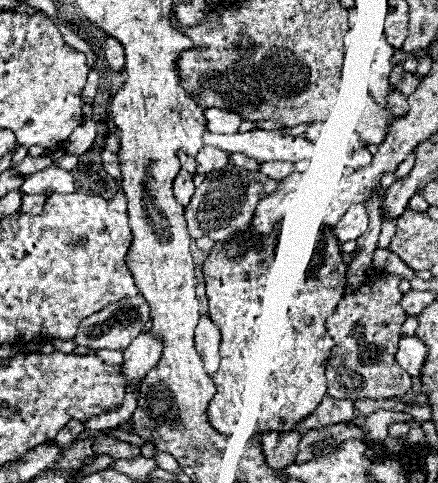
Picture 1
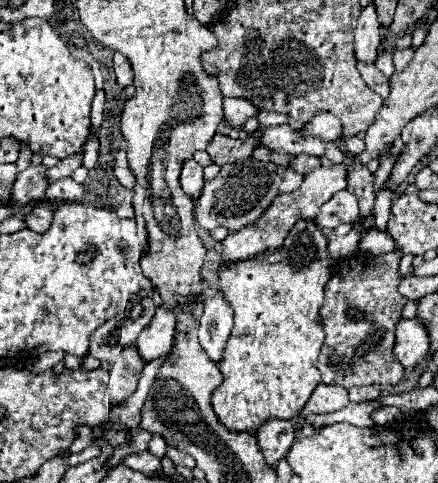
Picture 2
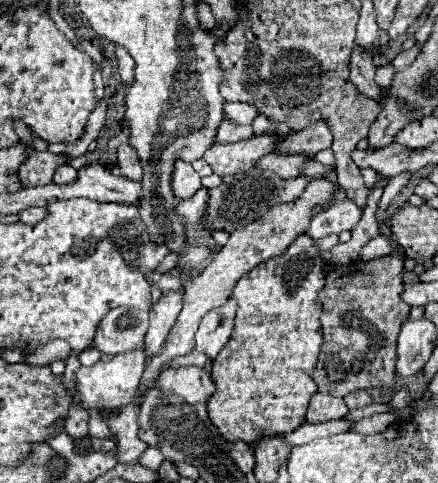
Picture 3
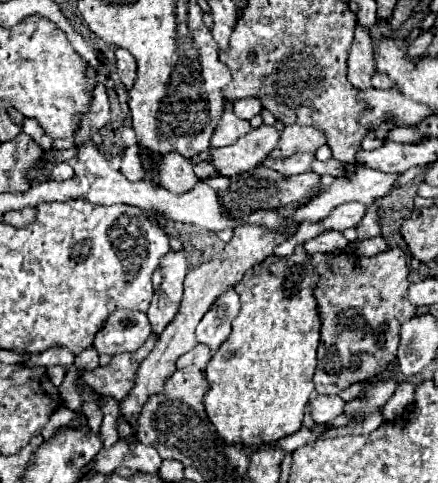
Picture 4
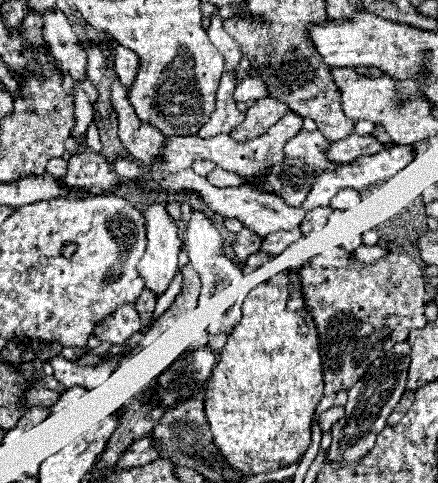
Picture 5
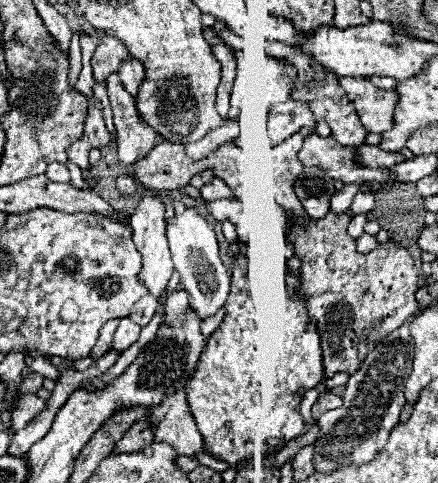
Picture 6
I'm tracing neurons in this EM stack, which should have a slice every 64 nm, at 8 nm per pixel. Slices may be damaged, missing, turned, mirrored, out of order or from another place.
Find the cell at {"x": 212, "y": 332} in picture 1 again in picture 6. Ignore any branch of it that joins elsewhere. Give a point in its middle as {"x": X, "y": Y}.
{"x": 196, "y": 254}

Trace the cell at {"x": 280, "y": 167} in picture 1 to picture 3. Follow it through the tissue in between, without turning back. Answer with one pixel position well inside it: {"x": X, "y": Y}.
{"x": 315, "y": 170}

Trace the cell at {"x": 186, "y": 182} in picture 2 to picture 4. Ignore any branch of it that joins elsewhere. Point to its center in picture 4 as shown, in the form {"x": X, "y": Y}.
{"x": 176, "y": 174}

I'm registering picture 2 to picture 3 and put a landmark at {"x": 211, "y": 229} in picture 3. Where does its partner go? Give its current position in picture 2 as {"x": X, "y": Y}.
{"x": 213, "y": 220}

